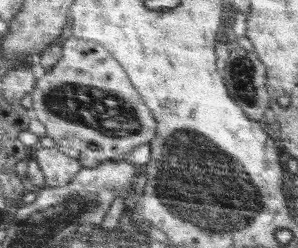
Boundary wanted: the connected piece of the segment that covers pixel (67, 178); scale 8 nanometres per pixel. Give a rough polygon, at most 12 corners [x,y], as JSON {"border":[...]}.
{"border":[[57,147],[31,154],[47,186],[67,185],[83,169]]}

